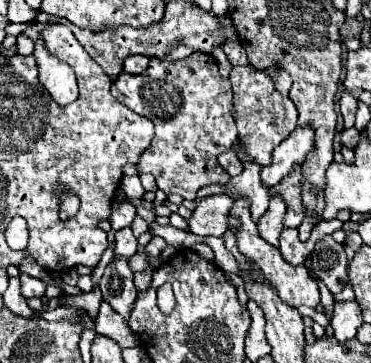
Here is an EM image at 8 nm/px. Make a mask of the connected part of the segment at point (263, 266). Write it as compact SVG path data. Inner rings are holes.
M238 198L234 200L234 206L230 210L230 230L234 232L236 236L236 244L238 244L238 250L254 264L258 266L260 270L260 276L262 280L266 280L274 290L278 290L278 296L282 298L282 302L286 302L288 306L310 306L310 308L316 308L318 302L320 302L320 292L318 292L318 284L310 278L308 270L304 264L298 264L298 266L290 266L280 250L272 244L268 244L266 240L262 240L262 236L258 234L256 230L256 222L252 220L252 214L250 214L250 202L248 198Z

